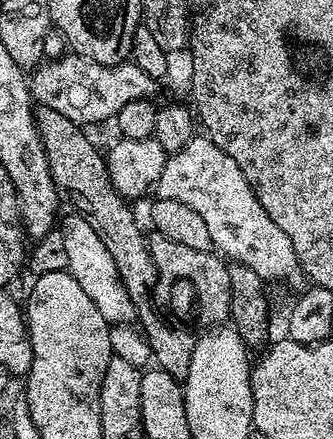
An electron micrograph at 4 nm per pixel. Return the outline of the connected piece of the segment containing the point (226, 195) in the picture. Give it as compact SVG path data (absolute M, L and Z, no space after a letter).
M196 136L183 150L167 157L164 172L160 172L156 194L159 198L180 200L180 204L188 204L188 208L194 209L204 219L204 224L212 235L214 250L231 263L252 268L254 274L259 274L270 284L277 278L283 278L286 282L303 281L302 266L298 262L296 248L292 248L292 240L288 240L287 234L277 226L276 220L272 220L272 216L264 212L260 200L256 200L256 192L252 192L248 180L244 180L244 172L240 172L240 164L236 164L236 160L228 156L228 152L212 144L210 138Z

